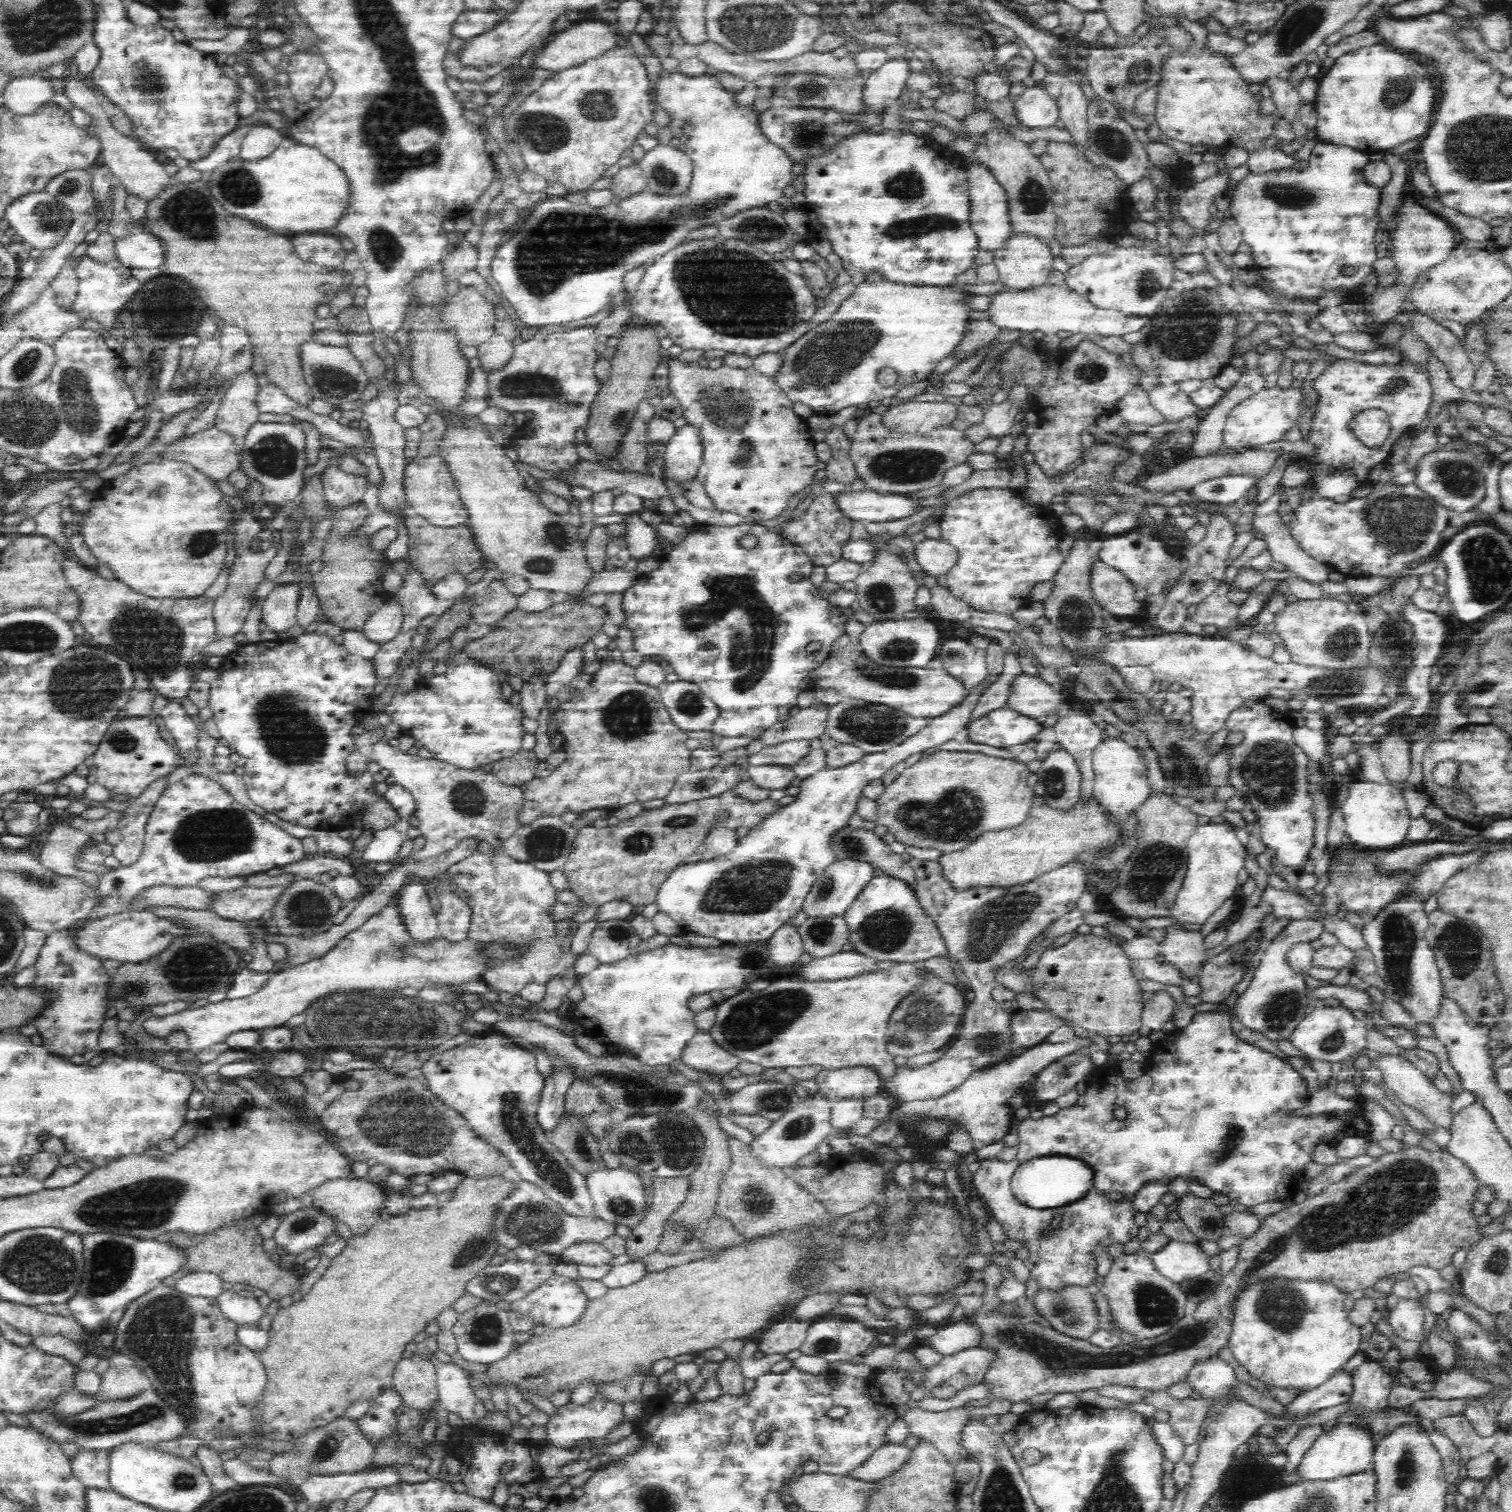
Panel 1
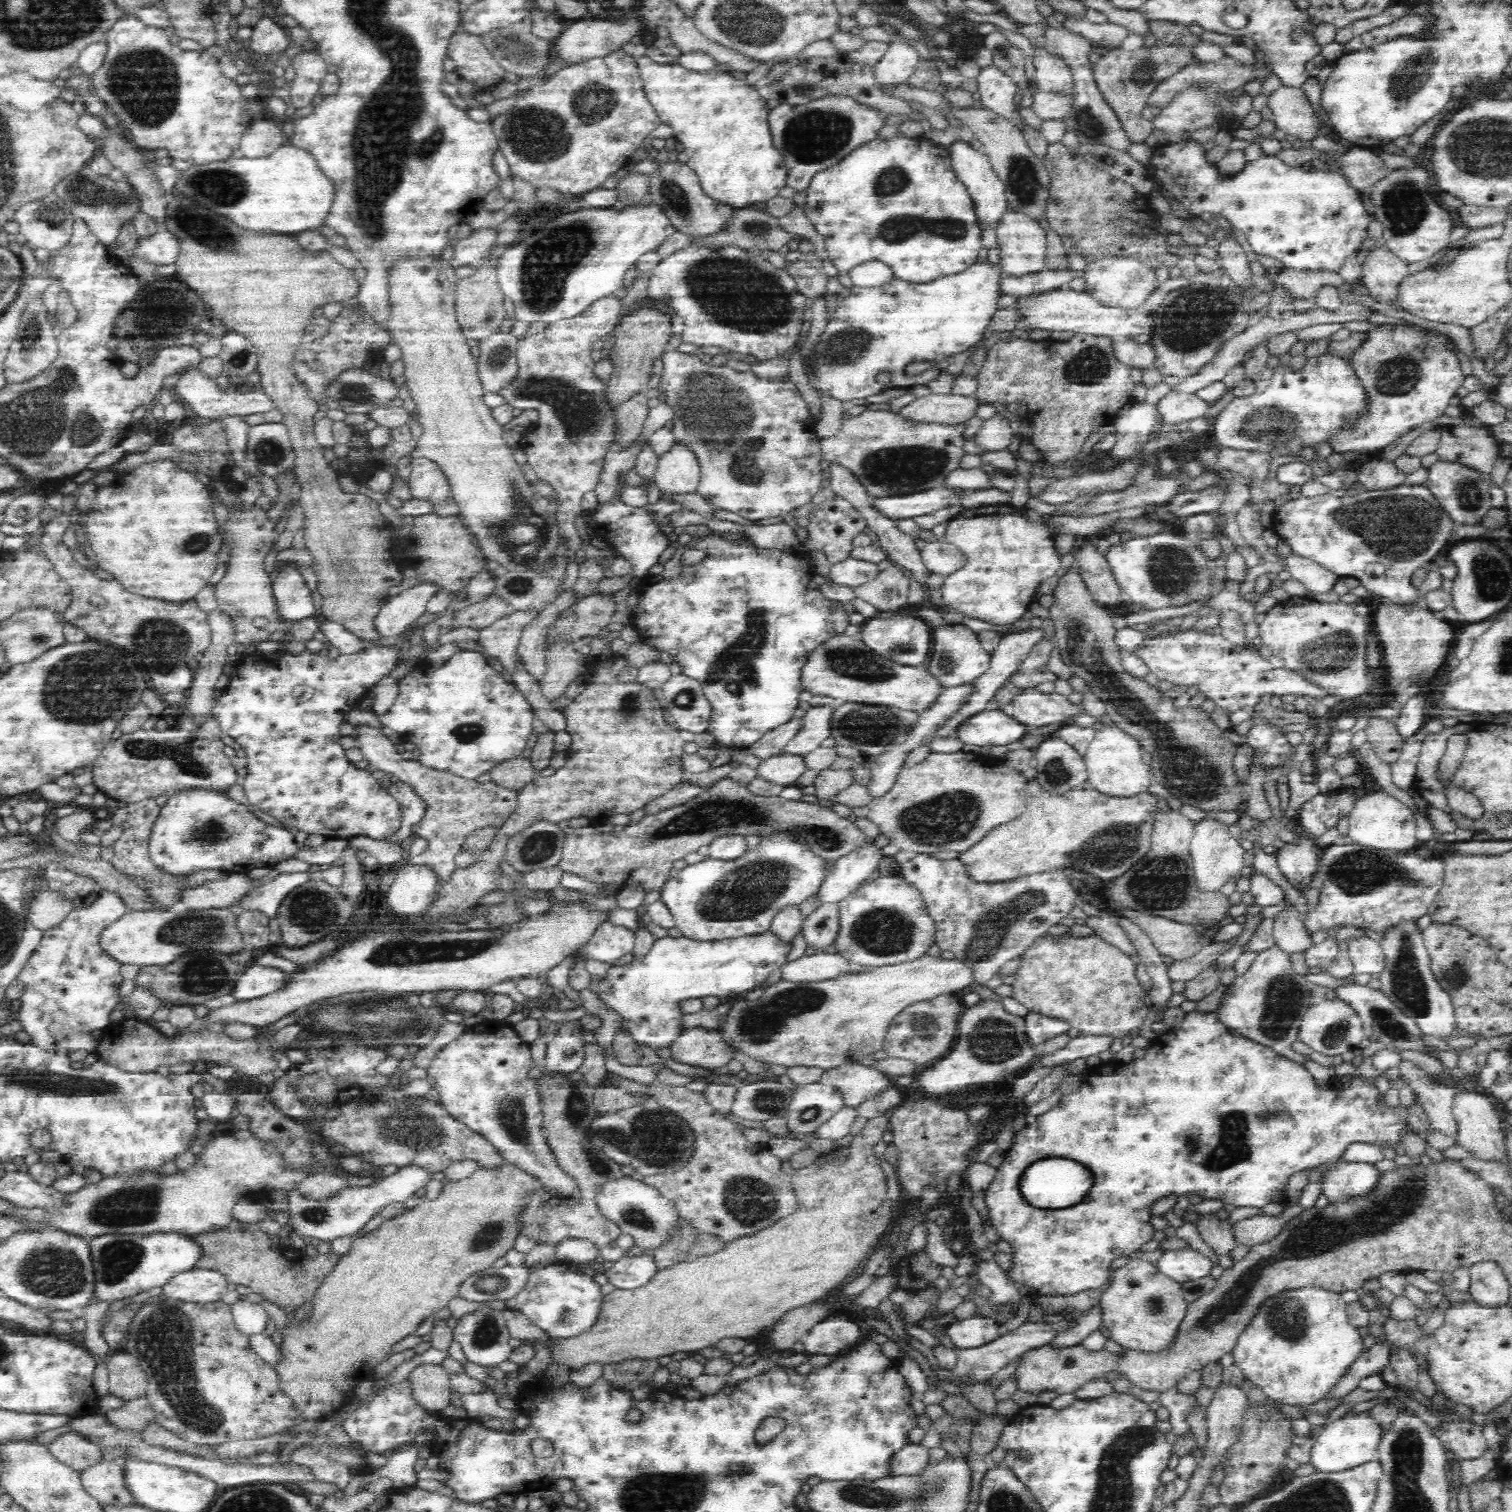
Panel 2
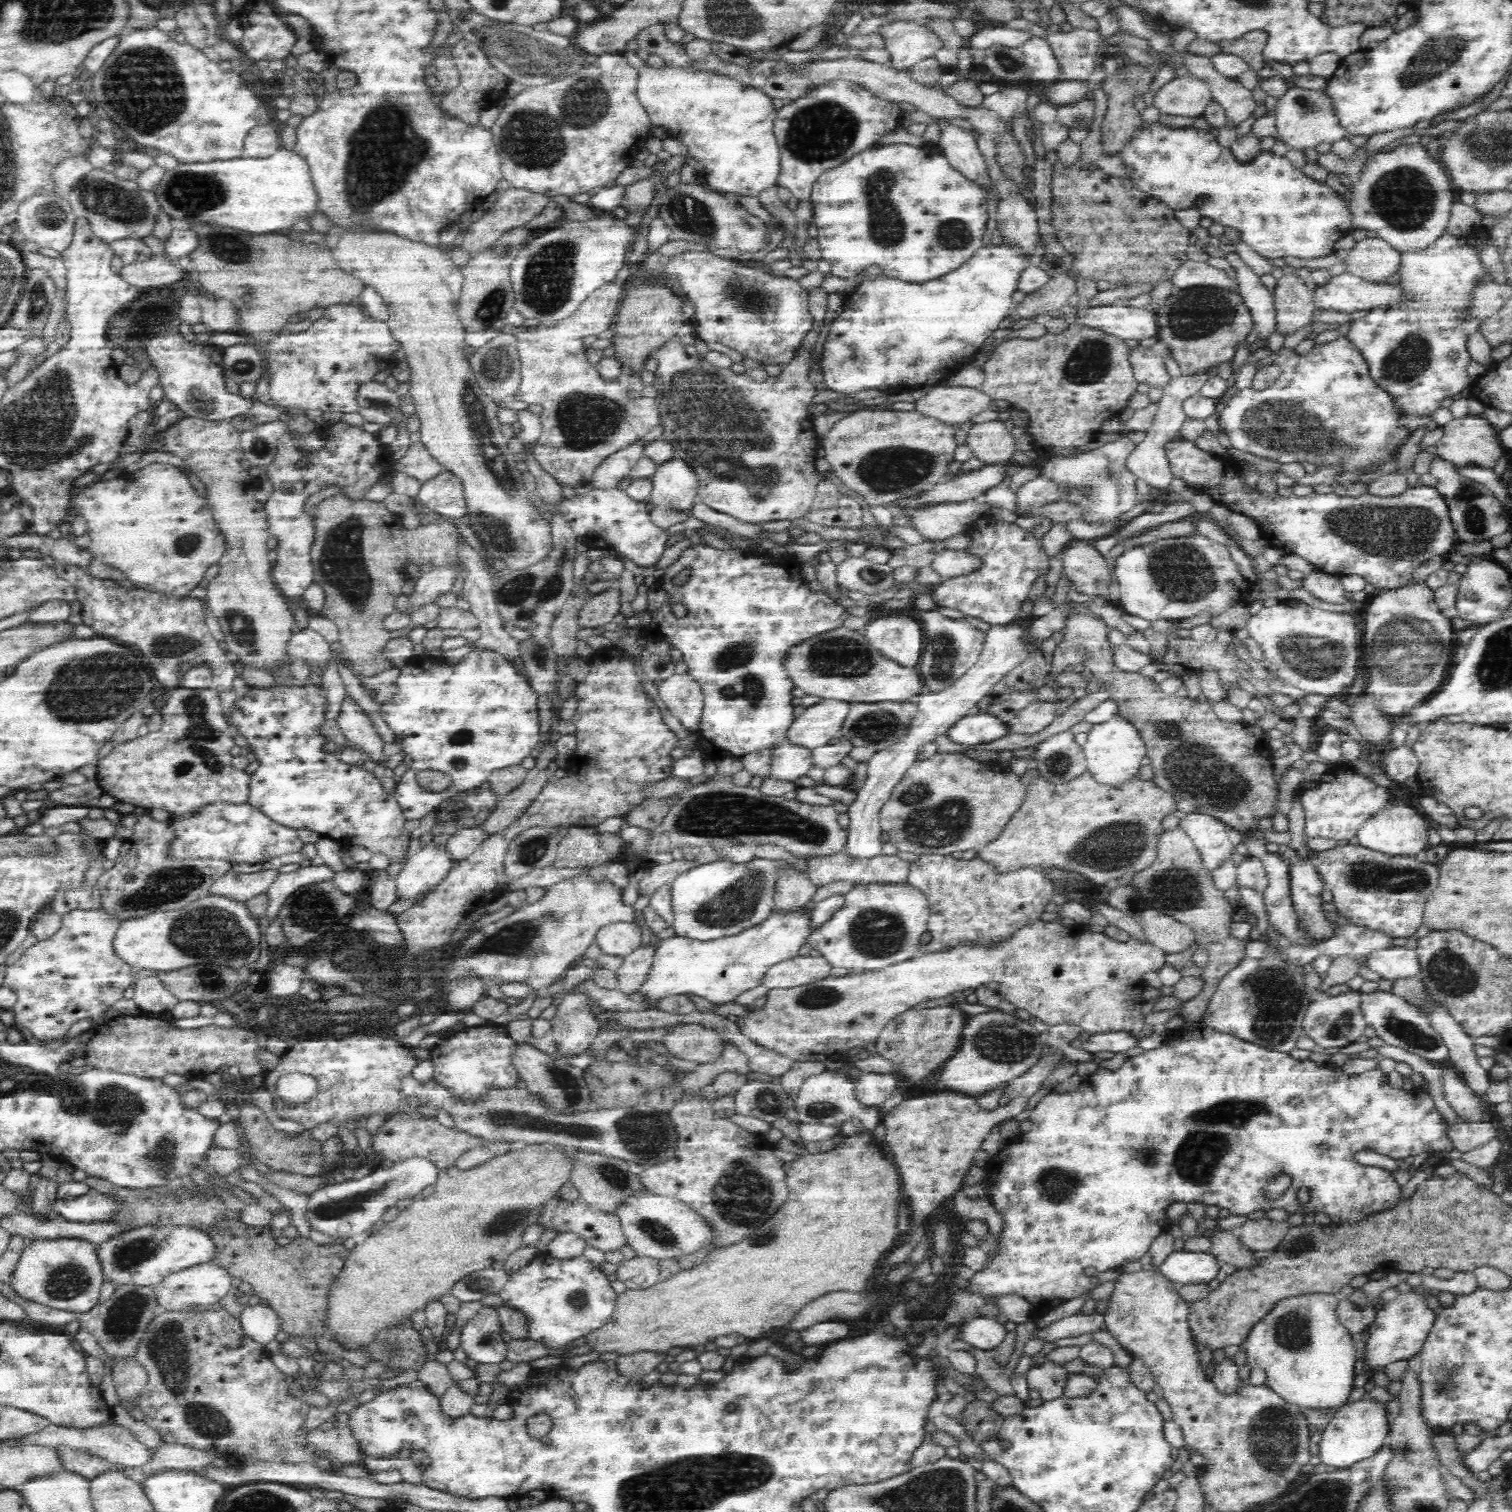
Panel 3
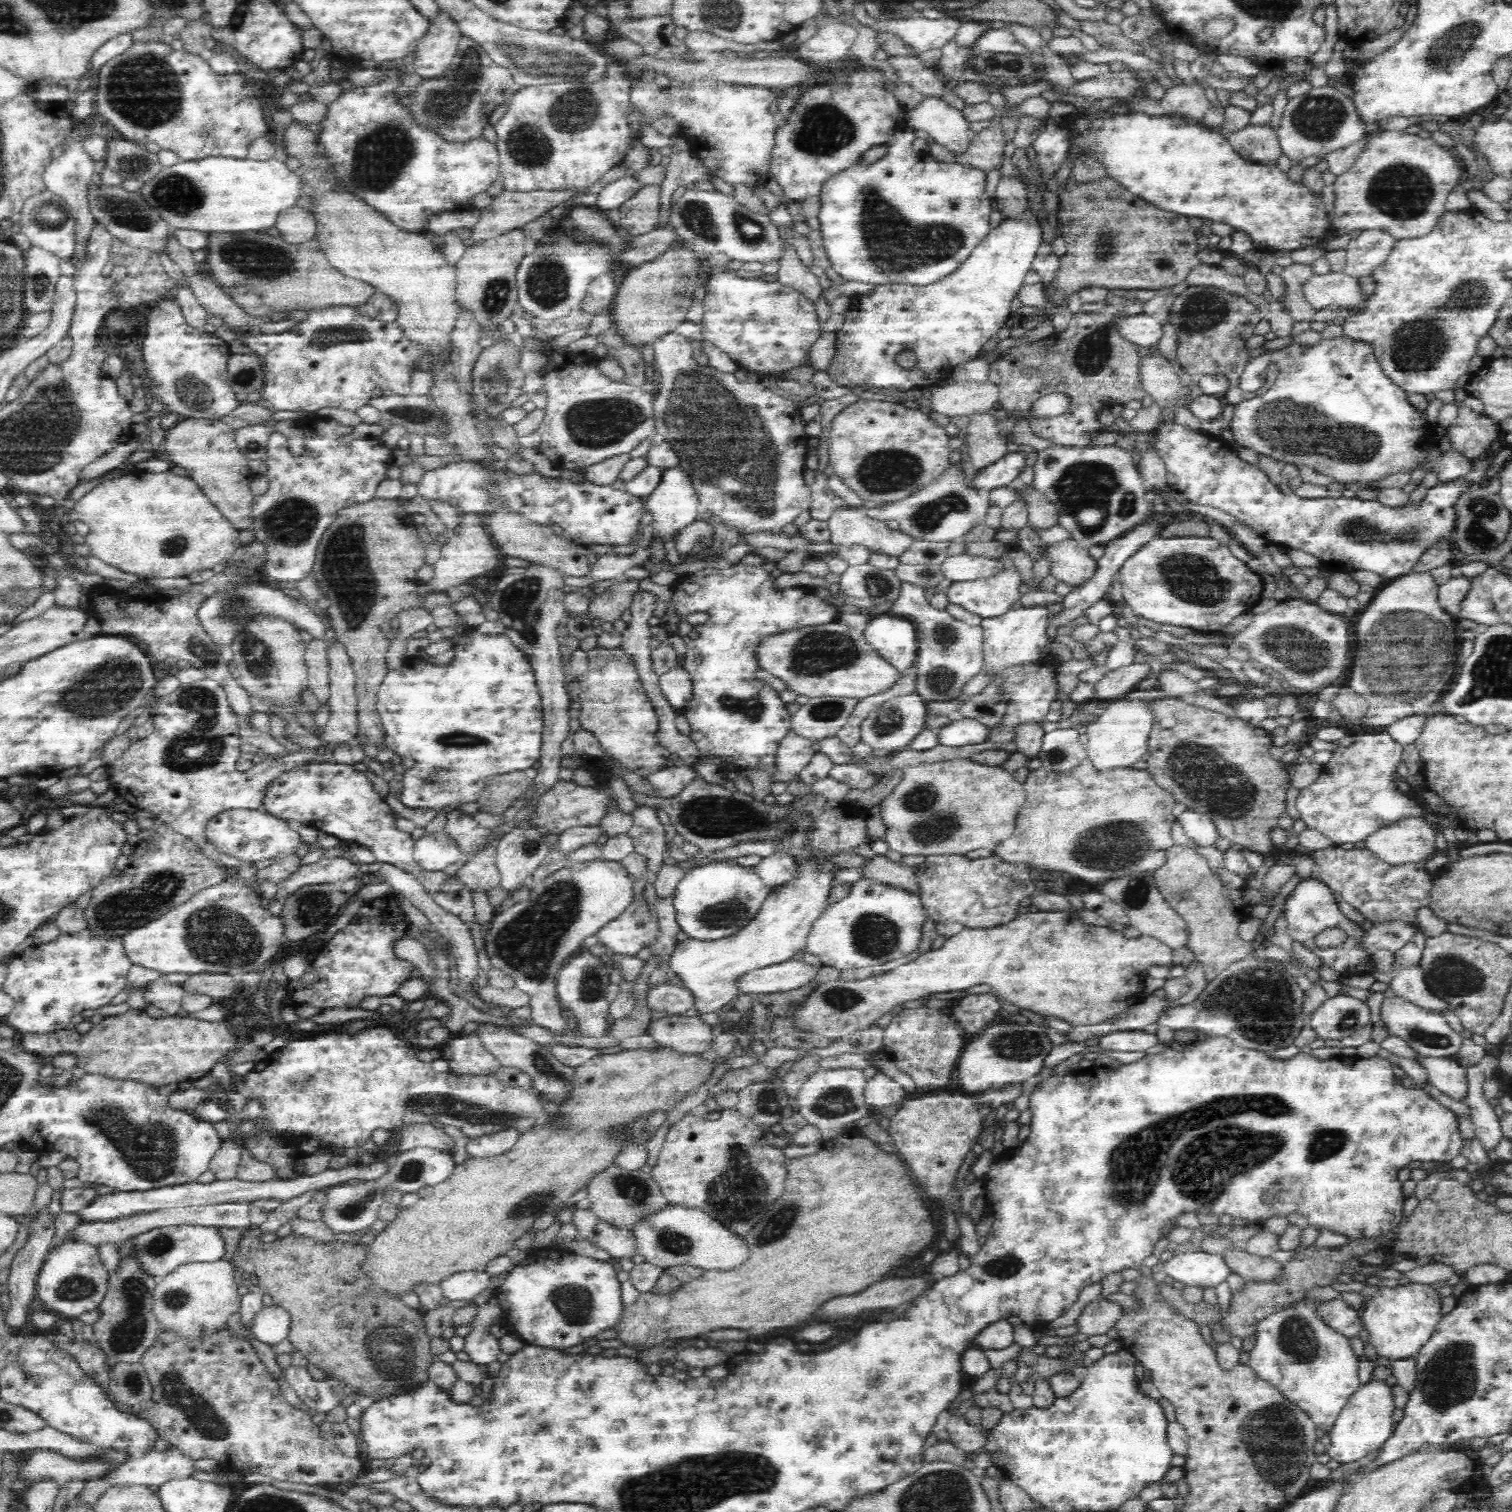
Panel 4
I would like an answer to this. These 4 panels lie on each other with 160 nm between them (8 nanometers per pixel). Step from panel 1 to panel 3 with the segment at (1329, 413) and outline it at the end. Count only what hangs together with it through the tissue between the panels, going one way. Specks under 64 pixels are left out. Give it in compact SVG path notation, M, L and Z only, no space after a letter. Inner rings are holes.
M1480 228L1469 239L1452 237L1447 233L1426 251L1404 252L1398 274L1401 275L1399 283L1406 293L1406 304L1372 308L1367 315L1351 323L1347 340L1362 355L1373 384L1393 400L1399 416L1430 416L1440 408L1444 398L1456 396L1472 381L1466 372L1471 361L1466 344L1470 334L1479 330L1482 320L1465 318L1463 310L1469 303L1476 280L1484 274L1476 248L1489 243L1494 245L1492 236Z

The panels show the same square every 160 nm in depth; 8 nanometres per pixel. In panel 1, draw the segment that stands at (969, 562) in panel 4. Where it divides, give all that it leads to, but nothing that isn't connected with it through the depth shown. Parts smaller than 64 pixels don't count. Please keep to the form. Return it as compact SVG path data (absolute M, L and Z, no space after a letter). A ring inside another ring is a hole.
M925 538L914 546L921 570L930 577L946 574L957 563L957 550L945 540Z

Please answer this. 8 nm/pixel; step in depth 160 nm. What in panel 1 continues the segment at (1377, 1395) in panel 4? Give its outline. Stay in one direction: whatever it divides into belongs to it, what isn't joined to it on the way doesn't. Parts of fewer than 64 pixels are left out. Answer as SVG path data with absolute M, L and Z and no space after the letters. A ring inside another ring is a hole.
M1355 1423L1336 1424L1325 1430L1303 1456L1296 1469L1301 1480L1334 1480L1342 1476L1360 1474L1365 1472L1366 1468L1372 1467L1376 1441L1366 1429L1366 1425L1359 1424L1360 1426Z

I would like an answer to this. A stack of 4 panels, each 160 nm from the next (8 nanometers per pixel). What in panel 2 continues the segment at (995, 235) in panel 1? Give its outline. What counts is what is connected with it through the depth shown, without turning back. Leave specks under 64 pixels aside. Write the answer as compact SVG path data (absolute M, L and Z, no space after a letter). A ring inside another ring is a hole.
M956 142L950 147L952 167L956 176L964 183L974 204L976 223L982 230L997 230L1008 211L1008 200L1004 183L996 176L985 153L974 149L968 142Z

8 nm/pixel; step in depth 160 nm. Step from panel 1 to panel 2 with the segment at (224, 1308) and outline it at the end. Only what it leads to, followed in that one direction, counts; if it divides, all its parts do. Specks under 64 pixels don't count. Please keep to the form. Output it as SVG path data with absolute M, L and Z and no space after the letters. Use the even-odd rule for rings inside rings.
M238 1300L229 1306L236 1328L245 1335L264 1332L269 1315L261 1304L250 1300Z

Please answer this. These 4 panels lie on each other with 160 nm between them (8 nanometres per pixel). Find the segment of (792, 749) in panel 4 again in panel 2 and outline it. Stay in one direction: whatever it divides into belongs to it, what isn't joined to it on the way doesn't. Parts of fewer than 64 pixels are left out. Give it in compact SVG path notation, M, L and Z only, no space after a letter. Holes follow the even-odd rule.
M776 755L762 760L755 769L758 778L782 787L795 785L805 770L804 758L794 755Z

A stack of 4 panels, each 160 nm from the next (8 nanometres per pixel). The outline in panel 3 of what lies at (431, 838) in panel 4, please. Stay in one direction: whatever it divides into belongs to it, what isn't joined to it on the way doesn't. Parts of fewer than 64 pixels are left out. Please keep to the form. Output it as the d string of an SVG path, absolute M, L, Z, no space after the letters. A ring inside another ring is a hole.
M432 842L424 844L418 852L407 858L404 867L398 872L398 876L396 876L395 887L396 894L398 895L397 900L410 900L412 904L416 904L414 900L420 900L434 886L438 886L438 883L450 872L454 863L455 861L452 860L447 850L436 848Z

